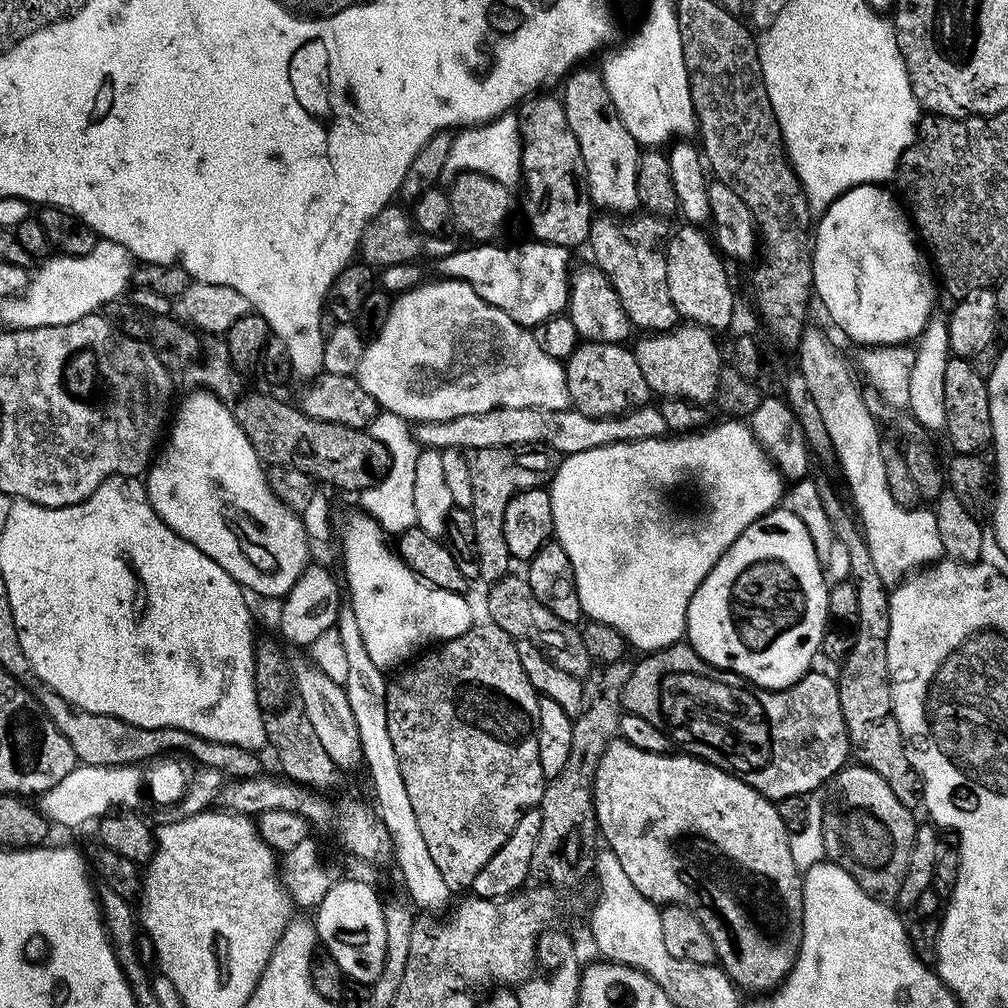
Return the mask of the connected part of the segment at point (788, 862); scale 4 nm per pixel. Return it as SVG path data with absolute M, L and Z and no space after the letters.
M614 738L608 743L598 762L592 787L599 835L603 843L605 840L608 843L605 845L618 858L618 863L630 877L630 882L634 882L634 886L647 900L657 906L680 904L696 915L706 934L710 934L710 942L714 944L719 967L723 968L737 989L745 993L746 991L756 992L752 994L764 994L769 990L775 990L784 983L785 978L788 977L788 971L796 964L796 956L800 953L800 939L804 933L804 877L802 869L794 866L794 857L790 854L790 833L783 825L777 805L767 800L763 794L754 790L746 782L742 782L728 772L723 772L720 768L715 768L704 760L697 760L694 756L672 755L638 750L638 746L630 746L630 742L626 742L623 738Z

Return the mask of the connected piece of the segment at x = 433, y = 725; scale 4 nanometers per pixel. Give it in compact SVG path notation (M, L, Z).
M473 623L458 638L437 643L400 670L405 672L397 671L397 676L387 681L386 721L407 797L414 806L423 841L452 890L471 889L478 870L514 834L522 814L539 805L546 783L542 762L538 762L536 719L540 696L526 678L522 662L518 662L516 640L497 624L483 623Z

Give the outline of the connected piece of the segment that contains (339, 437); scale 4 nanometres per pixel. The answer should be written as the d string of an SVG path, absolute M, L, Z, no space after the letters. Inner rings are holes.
M249 391L234 404L238 426L250 438L261 461L268 466L302 470L313 481L329 480L340 488L363 490L374 487L388 472L391 455L386 446L366 430L322 422L310 418L299 407L287 404L276 396Z

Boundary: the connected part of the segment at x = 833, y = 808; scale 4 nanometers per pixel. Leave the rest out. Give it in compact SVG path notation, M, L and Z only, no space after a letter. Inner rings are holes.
M858 763L841 768L827 792L824 817L818 821L825 857L846 870L846 874L866 890L866 894L876 900L895 901L914 846L918 820L912 817L915 816L913 809L902 806L890 786L886 786L874 770Z

